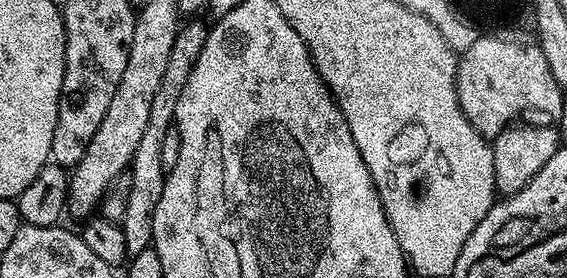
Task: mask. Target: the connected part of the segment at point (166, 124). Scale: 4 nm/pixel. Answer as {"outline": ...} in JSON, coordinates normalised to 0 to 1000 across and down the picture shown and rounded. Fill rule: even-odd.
{"outline":[[[353,68],[326,72],[310,115],[307,169],[300,169],[300,216],[293,223],[293,255],[279,295],[279,327],[272,338],[265,381],[265,432],[257,442],[250,504],[243,511],[243,543],[236,543],[229,597],[229,701],[222,716],[222,773],[210,795],[219,835],[219,903],[226,917],[263,892],[268,878],[272,745],[279,745],[279,716],[286,716],[293,633],[286,601],[286,514],[293,500],[293,471],[307,460],[321,313],[328,313],[328,284],[335,284],[335,255],[342,255],[342,227],[349,198],[356,198],[356,169],[367,137],[369,94],[346,72]]]}

